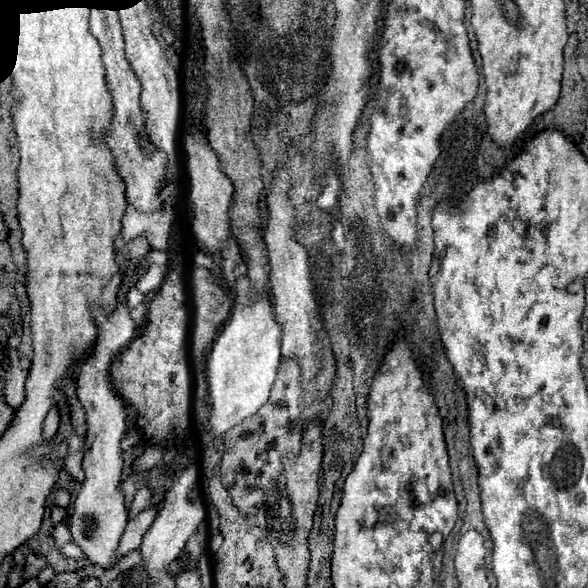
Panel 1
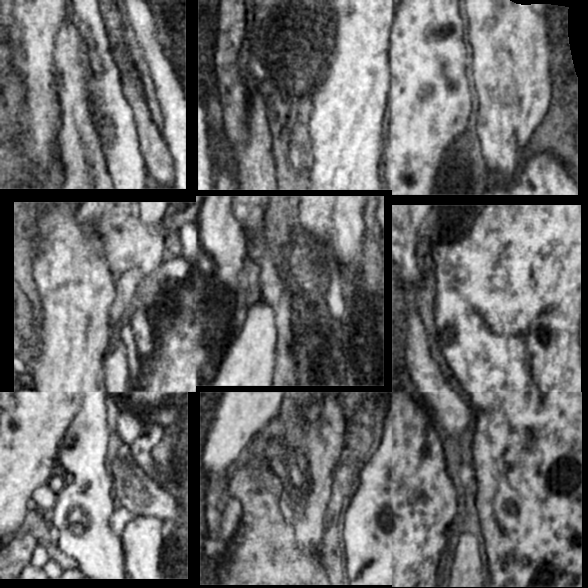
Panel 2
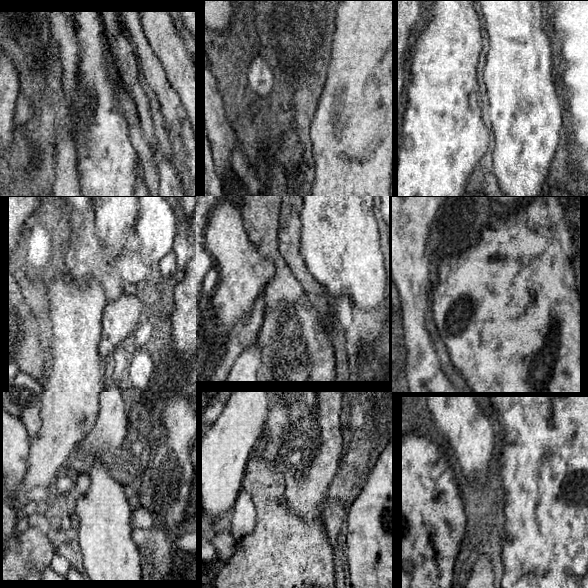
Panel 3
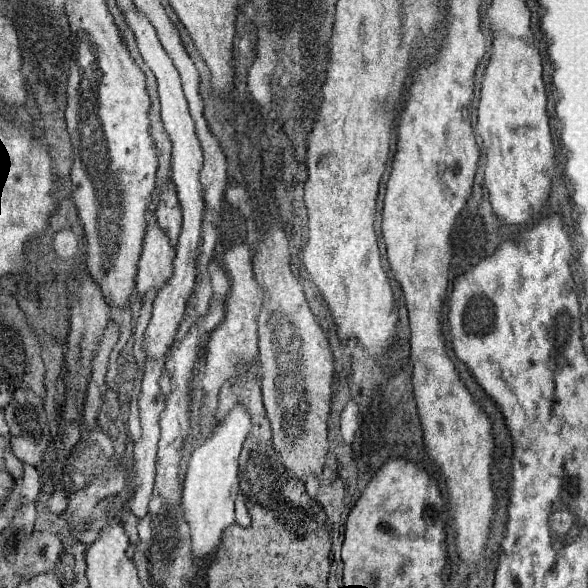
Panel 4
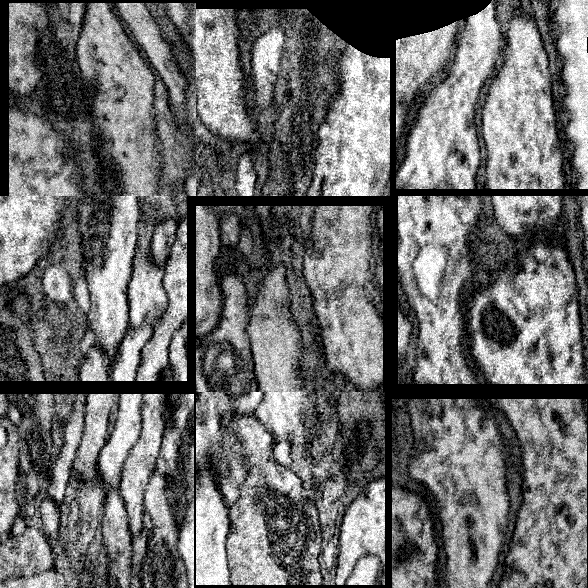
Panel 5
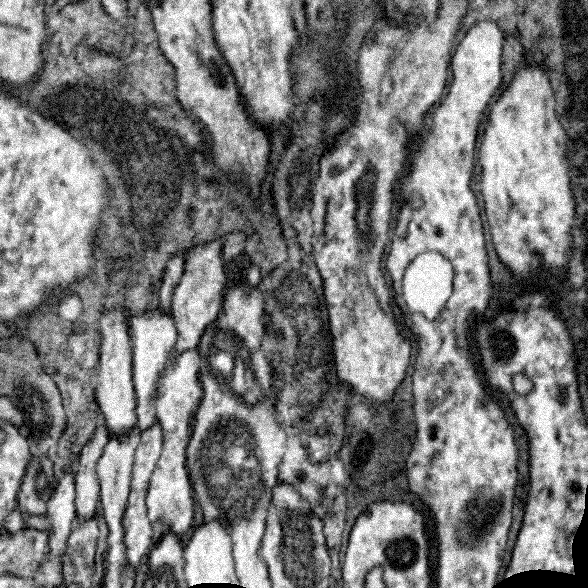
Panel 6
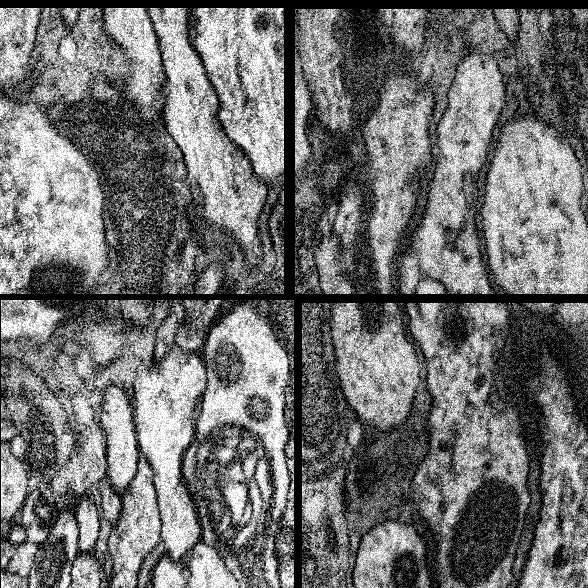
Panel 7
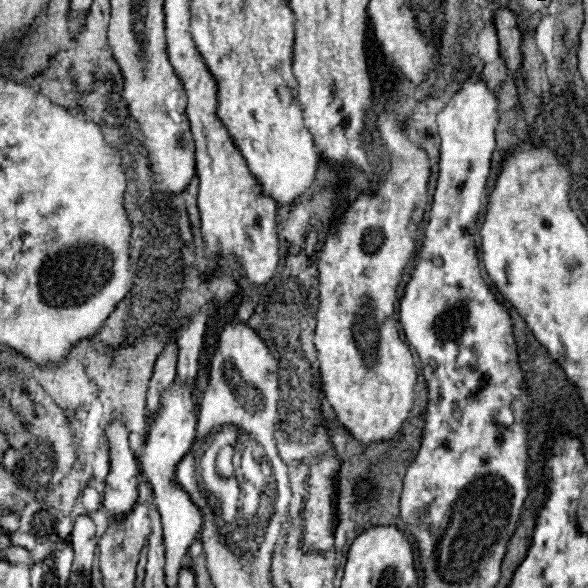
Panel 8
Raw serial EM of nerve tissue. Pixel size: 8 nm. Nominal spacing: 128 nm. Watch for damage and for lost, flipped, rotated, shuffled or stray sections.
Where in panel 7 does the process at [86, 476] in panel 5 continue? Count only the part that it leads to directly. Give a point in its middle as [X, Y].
[89, 520]

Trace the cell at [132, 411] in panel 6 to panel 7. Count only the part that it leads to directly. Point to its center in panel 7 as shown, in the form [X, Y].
[123, 454]

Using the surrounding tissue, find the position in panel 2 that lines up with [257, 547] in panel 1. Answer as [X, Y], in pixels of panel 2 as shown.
[275, 544]

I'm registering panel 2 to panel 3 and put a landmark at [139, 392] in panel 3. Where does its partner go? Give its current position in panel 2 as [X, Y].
[127, 392]

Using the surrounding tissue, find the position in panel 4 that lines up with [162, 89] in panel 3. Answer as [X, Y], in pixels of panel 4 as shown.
[164, 77]

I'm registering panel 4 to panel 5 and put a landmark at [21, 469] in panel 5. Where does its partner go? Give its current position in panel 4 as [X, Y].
[23, 467]

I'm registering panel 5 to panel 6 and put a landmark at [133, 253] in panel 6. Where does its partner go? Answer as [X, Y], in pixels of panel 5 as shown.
[124, 241]

